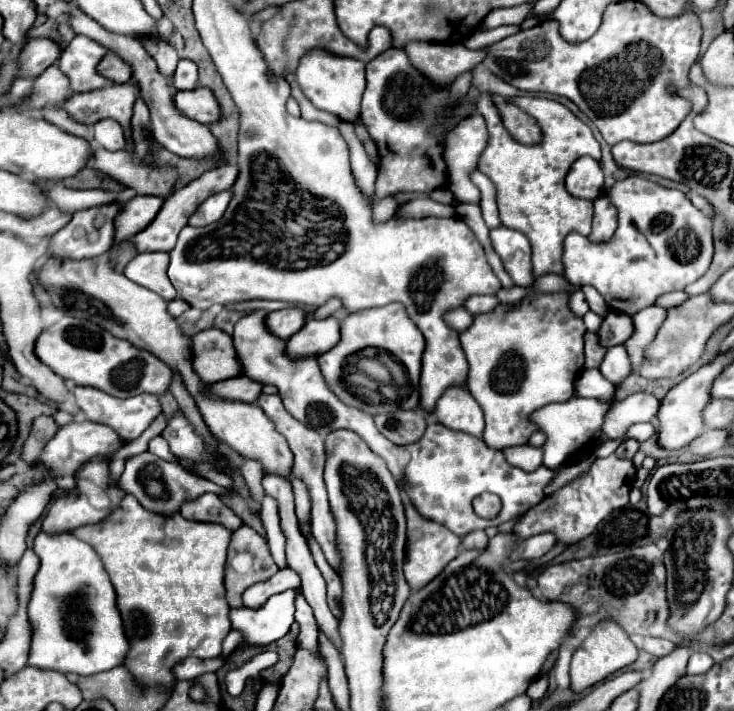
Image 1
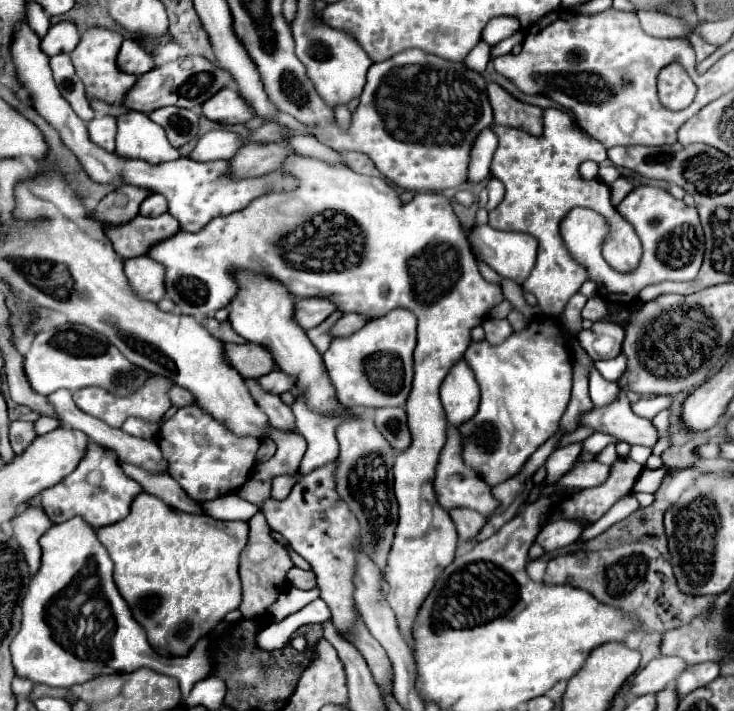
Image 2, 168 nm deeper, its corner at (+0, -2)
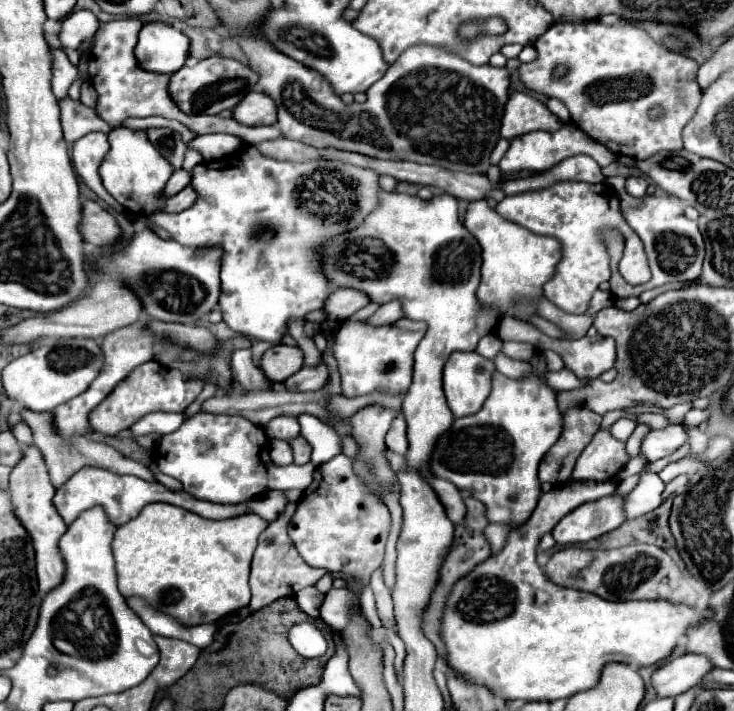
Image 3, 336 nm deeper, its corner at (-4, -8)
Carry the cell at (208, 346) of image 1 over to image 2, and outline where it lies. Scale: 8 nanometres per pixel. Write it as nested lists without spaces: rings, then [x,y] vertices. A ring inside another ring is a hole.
[[[223,343],[225,345],[225,361],[233,365],[241,373],[243,379],[249,377],[263,377],[275,369],[275,363],[269,355],[269,351],[261,345],[253,343]]]

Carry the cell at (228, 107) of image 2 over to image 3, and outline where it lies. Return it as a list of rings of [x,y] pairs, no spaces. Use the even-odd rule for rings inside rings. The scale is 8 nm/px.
[[[249,93],[235,107],[235,119],[243,125],[273,125],[277,117],[277,107],[273,107],[273,99],[265,93]]]

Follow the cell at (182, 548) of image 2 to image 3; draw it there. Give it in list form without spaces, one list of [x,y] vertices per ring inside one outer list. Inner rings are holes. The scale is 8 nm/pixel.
[[[149,503],[129,523],[121,525],[113,539],[117,587],[121,595],[143,597],[159,611],[167,611],[185,625],[215,623],[223,615],[245,607],[251,599],[249,569],[259,535],[269,523],[255,513],[225,521],[209,521],[169,503]]]

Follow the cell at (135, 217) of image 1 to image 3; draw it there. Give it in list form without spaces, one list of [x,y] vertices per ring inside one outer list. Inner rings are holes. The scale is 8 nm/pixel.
[[[189,185],[189,187],[185,187],[183,191],[179,191],[177,195],[173,195],[171,199],[167,199],[163,211],[167,211],[167,213],[179,213],[179,211],[191,207],[195,201],[197,201],[197,193],[195,193],[193,187]]]

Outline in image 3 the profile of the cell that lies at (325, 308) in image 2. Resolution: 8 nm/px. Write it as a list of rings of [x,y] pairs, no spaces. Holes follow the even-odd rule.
[[[341,287],[329,295],[325,309],[329,313],[329,319],[339,323],[339,321],[349,319],[353,313],[357,313],[359,309],[363,309],[369,303],[371,303],[371,299],[365,293],[351,289],[351,287]]]

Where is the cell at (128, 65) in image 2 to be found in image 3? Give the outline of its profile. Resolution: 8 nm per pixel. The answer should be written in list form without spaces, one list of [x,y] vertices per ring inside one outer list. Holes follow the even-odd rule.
[[[145,23],[145,27],[139,33],[135,55],[141,67],[147,71],[175,73],[191,57],[189,37],[169,23]]]

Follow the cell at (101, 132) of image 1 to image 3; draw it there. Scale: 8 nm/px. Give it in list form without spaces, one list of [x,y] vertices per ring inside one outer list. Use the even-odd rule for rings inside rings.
[[[87,133],[85,137],[81,137],[79,141],[73,143],[71,161],[73,161],[75,173],[81,177],[81,181],[93,193],[97,193],[105,203],[109,203],[111,207],[117,209],[117,203],[107,197],[107,191],[101,185],[101,177],[99,177],[99,165],[101,165],[101,159],[107,155],[107,151],[109,151],[109,141],[107,141],[105,133]]]

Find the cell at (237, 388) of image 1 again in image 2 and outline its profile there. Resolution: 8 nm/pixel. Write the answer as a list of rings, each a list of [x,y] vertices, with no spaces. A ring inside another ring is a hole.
[[[273,371],[273,373],[267,373],[265,377],[259,377],[257,381],[261,381],[261,387],[269,393],[283,393],[283,391],[291,391],[293,387],[293,381],[291,377],[287,377],[285,373],[281,371]]]

